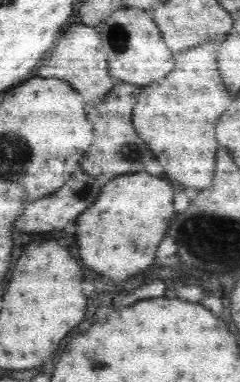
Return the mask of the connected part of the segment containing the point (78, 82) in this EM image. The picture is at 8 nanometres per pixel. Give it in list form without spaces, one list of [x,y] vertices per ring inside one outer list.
[[[82,23],[69,24],[68,27],[70,29],[66,29],[64,35],[58,39],[54,53],[48,59],[42,59],[44,63],[39,69],[36,63],[36,67],[32,71],[37,70],[34,77],[60,79],[60,81],[70,83],[72,89],[78,93],[78,97],[82,97],[82,107],[86,113],[86,105],[98,105],[106,93],[112,89],[114,79],[108,73],[108,61],[106,61],[102,47],[100,47],[98,30]]]

